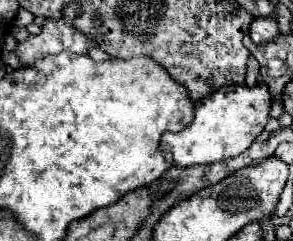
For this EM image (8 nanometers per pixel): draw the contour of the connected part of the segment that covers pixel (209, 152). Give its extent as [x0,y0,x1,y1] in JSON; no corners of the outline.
[160,84,270,168]

